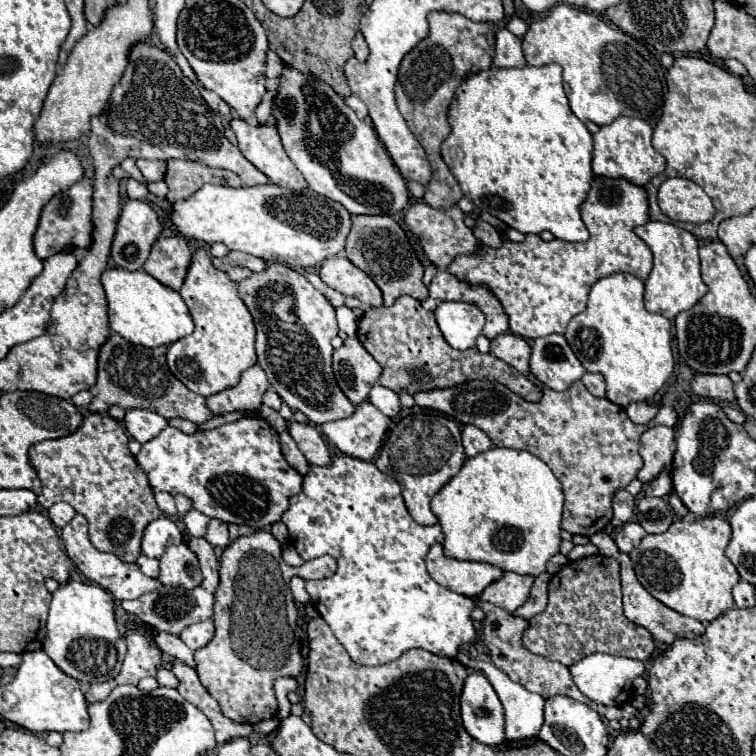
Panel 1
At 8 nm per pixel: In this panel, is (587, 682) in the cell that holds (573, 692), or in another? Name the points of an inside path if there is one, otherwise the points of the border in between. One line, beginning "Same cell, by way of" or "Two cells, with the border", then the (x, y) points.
Two cells, with the border (568, 667), (573, 683), (593, 703), (605, 707), (622, 706), (622, 704), (629, 703)

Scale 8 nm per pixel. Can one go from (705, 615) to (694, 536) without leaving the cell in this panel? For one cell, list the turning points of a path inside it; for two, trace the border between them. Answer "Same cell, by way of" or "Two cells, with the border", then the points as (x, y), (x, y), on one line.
Same cell, by way of (688, 589)

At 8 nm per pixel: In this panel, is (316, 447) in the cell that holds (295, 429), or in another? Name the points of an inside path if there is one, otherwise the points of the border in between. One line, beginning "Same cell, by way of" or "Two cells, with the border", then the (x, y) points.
Same cell, by way of (309, 436)

